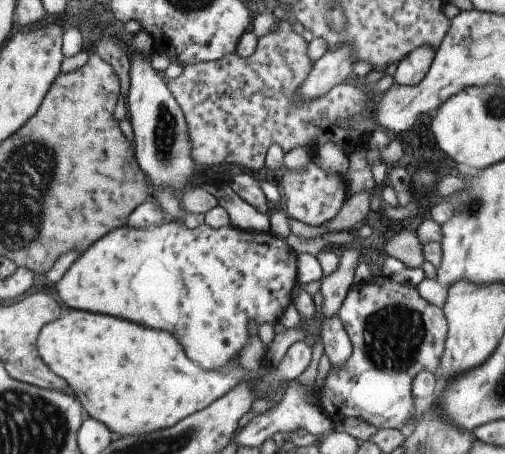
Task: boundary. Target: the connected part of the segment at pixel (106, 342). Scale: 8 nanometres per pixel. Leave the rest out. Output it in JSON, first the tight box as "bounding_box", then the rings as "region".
{"bounding_box":[35,308,311,437],"region":[[[71,308],[64,310],[59,318],[41,326],[41,330],[37,332],[35,348],[41,362],[55,376],[62,378],[69,385],[72,394],[77,396],[84,415],[99,420],[111,432],[122,437],[149,434],[149,432],[169,428],[181,418],[207,408],[209,402],[221,398],[225,392],[229,392],[229,388],[241,382],[249,382],[257,398],[269,400],[281,388],[283,382],[289,383],[298,378],[311,362],[311,347],[305,341],[296,341],[287,348],[281,362],[273,370],[265,372],[265,365],[257,371],[243,370],[236,358],[229,360],[217,370],[203,370],[201,366],[197,366],[185,356],[181,345],[177,344],[173,336],[167,332],[151,330],[122,318]]]}

